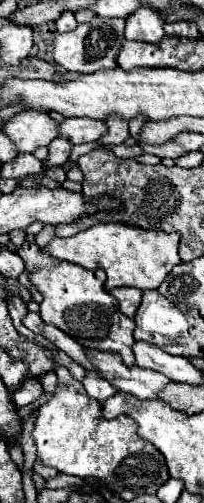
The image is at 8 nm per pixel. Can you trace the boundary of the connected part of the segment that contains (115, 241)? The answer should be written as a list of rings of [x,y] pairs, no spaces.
[[[96,224],[70,238],[52,238],[48,246],[40,248],[60,260],[74,262],[82,268],[102,268],[106,272],[104,288],[110,292],[120,286],[134,286],[140,290],[158,288],[174,264],[180,264],[178,234],[164,234],[152,230],[140,230],[126,224]]]

